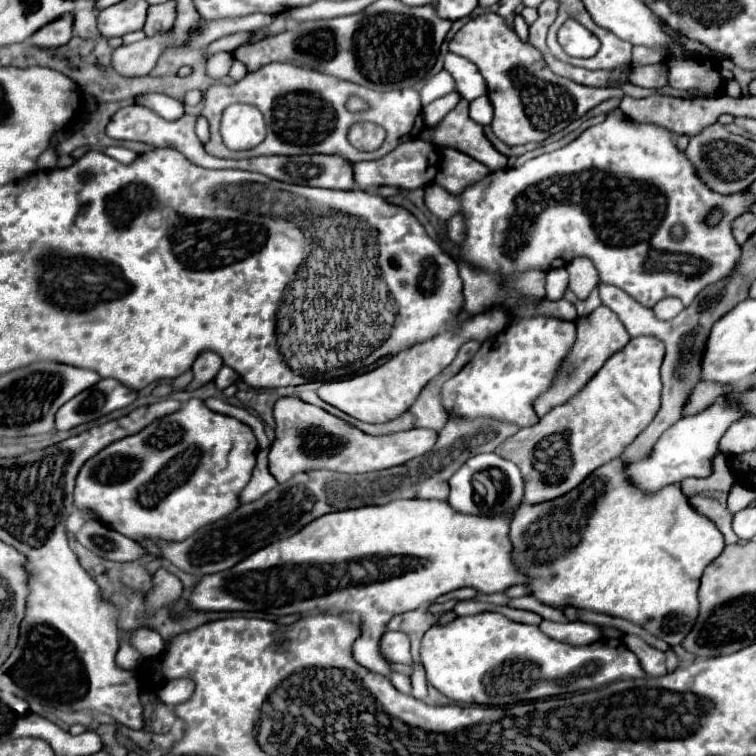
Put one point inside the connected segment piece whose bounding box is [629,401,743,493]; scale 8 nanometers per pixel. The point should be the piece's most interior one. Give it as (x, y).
(687, 449)

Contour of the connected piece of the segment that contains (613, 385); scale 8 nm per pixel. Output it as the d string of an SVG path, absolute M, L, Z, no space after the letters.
M643 335L631 339L629 345L615 353L577 395L553 407L537 425L519 429L495 449L497 455L513 461L521 469L525 481L521 505L537 505L565 495L599 465L623 453L633 437L637 437L659 411L659 367L663 357L665 345L657 337Z

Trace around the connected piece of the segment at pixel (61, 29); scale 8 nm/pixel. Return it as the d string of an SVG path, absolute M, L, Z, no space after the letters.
M65 15L45 27L41 27L29 41L37 47L61 47L73 37L73 15Z

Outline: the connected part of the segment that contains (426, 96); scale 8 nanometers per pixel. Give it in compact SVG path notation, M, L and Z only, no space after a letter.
M443 69L443 71L439 71L437 75L433 75L423 85L423 89L421 89L421 101L423 101L423 105L427 105L427 103L431 103L431 101L435 101L435 99L451 93L453 89L455 89L453 77Z

